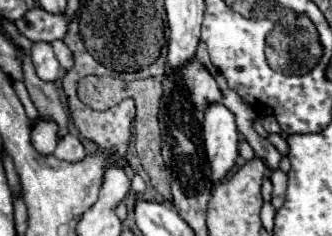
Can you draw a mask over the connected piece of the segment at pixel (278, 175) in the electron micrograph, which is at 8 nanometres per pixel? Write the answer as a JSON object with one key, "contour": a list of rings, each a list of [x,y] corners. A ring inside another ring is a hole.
{"contour":[[[275,170],[273,176],[271,176],[271,182],[273,182],[273,198],[271,198],[271,204],[275,206],[275,210],[279,210],[285,202],[285,188],[287,188],[287,174],[281,172],[281,170]]]}

